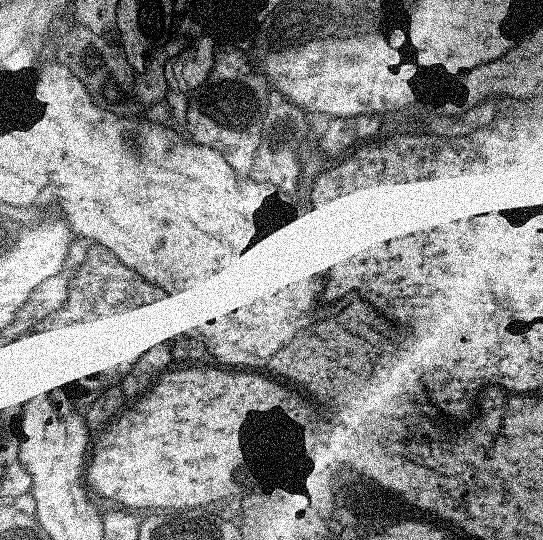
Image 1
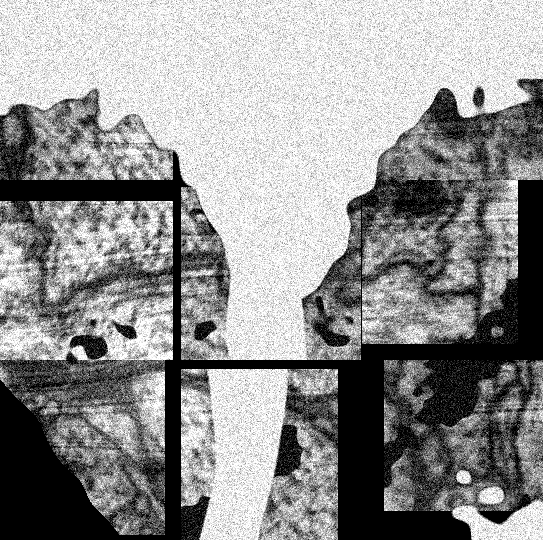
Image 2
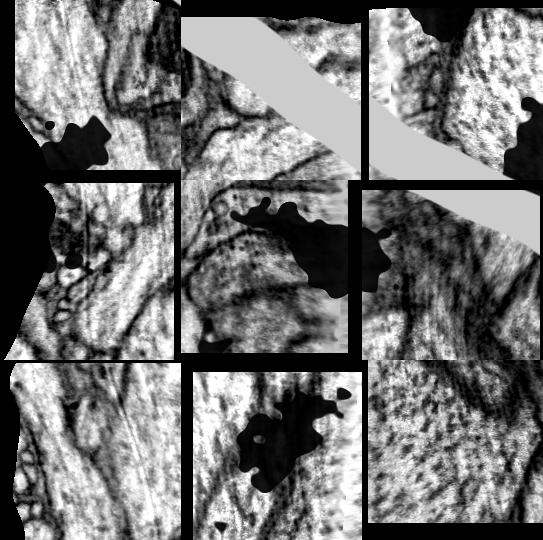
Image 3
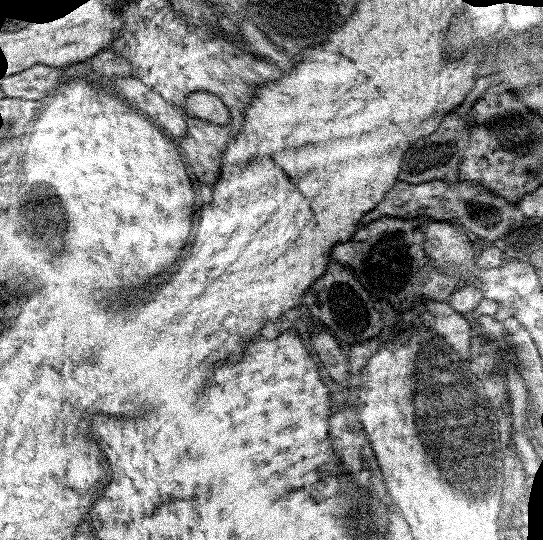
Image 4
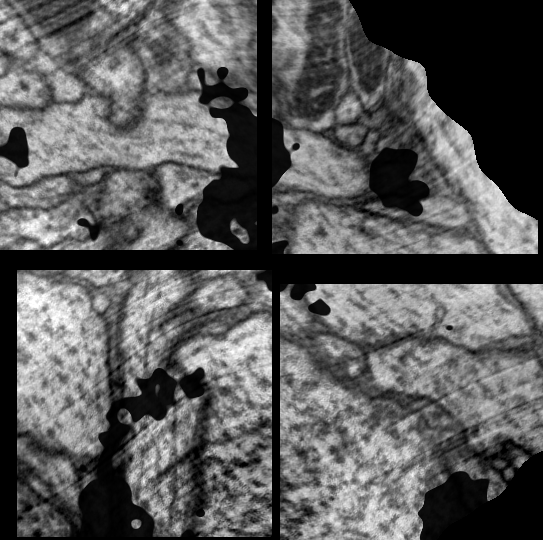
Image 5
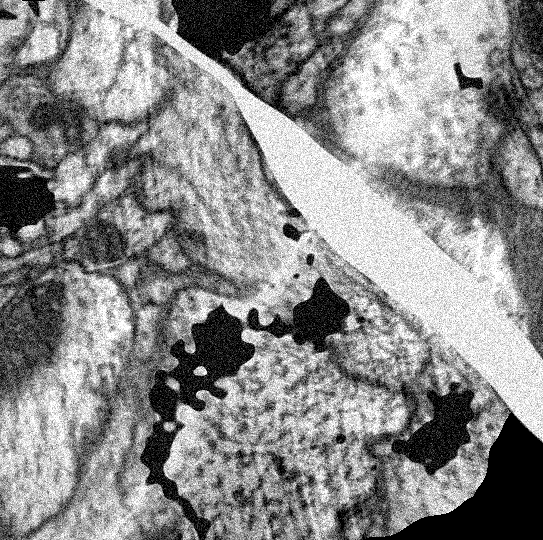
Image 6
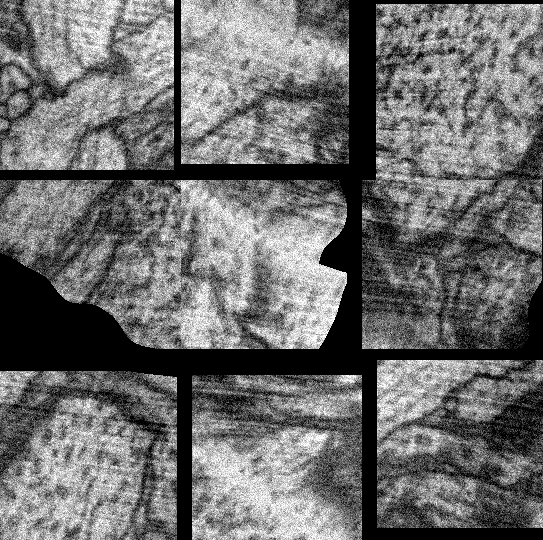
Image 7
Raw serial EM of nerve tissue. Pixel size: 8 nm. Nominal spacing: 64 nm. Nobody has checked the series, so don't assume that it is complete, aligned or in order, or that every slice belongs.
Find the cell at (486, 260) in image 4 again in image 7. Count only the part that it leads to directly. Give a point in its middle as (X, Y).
(18, 105)

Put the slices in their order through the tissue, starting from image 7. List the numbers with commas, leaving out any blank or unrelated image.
7, 3, 5, 2, 6, 1, 4

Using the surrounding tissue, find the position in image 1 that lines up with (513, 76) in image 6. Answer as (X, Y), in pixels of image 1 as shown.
(229, 496)

